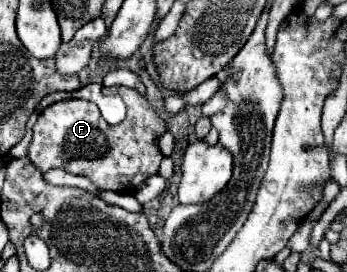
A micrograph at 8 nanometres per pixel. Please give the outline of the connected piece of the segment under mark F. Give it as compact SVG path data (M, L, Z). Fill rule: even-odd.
M117 87L117 89L111 89L111 93L119 95L123 99L123 103L127 105L127 117L117 125L109 125L103 119L99 107L91 101L67 99L67 101L49 105L39 115L37 123L33 125L33 141L29 145L29 159L33 161L33 165L37 169L41 169L43 173L49 171L51 167L59 167L73 175L87 177L99 189L109 189L109 191L117 191L117 193L135 193L135 189L141 187L141 183L145 183L147 177L155 175L159 171L159 163L163 159L163 153L155 145L155 141L167 131L167 123L157 115L153 105L139 91L135 91L131 87Z

